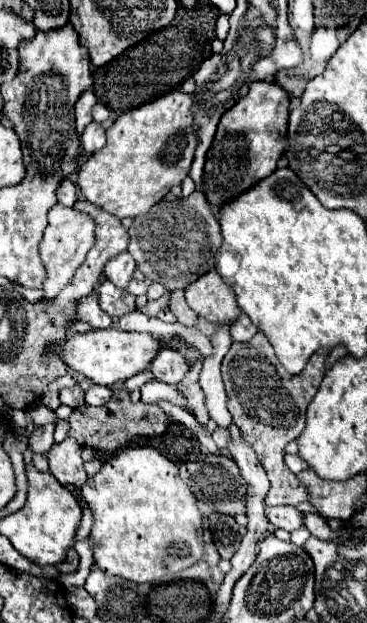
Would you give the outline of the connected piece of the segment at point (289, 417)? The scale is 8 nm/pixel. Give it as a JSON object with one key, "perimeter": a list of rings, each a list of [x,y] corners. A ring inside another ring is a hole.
{"perimeter":[[[258,331],[246,343],[234,343],[226,357],[222,359],[222,377],[228,393],[228,411],[238,425],[242,439],[256,451],[262,467],[272,483],[266,497],[266,505],[298,505],[308,501],[310,495],[302,489],[296,475],[284,463],[284,445],[296,441],[304,429],[306,407],[316,395],[320,381],[324,377],[324,363],[328,351],[316,353],[300,375],[288,377],[270,341]]]}

